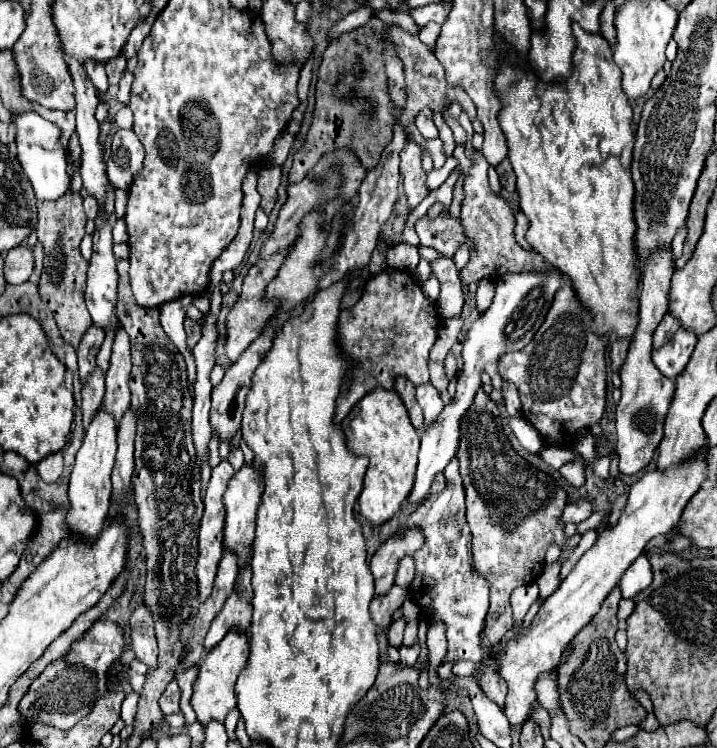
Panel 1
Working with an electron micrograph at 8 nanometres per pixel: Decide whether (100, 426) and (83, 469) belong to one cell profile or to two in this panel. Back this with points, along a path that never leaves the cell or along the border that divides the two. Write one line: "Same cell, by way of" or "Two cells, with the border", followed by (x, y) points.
Same cell, by way of (97, 453)

